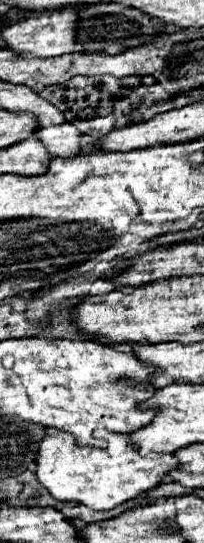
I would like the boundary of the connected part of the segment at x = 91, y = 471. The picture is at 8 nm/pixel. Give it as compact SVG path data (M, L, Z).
M54 431L42 439L38 451L38 479L58 501L76 501L96 511L108 511L142 493L162 485L162 477L178 467L178 459L170 453L148 453L138 455L138 447L130 443L128 435L110 433L108 447L82 447L76 443L74 435Z

